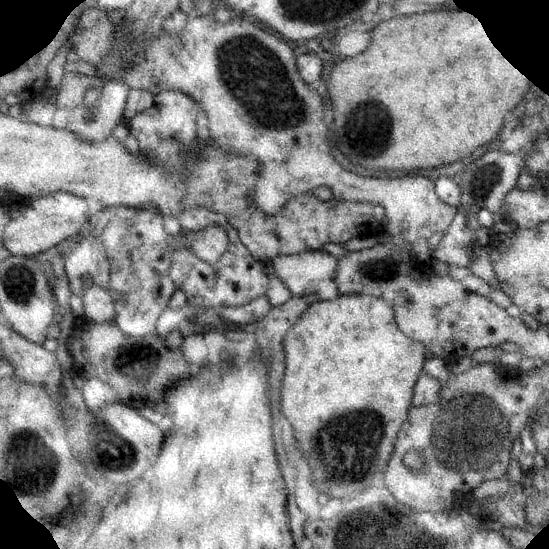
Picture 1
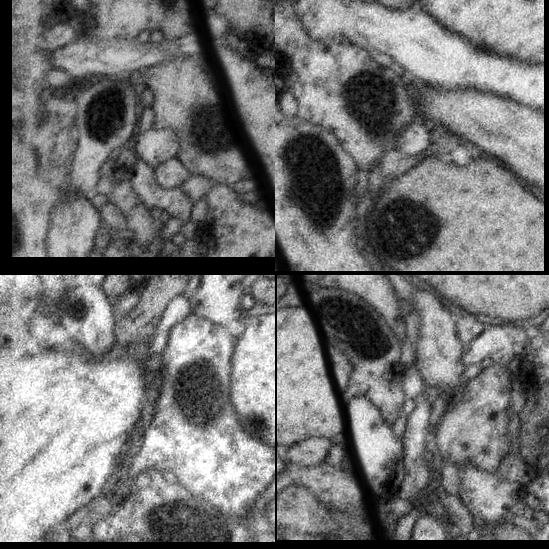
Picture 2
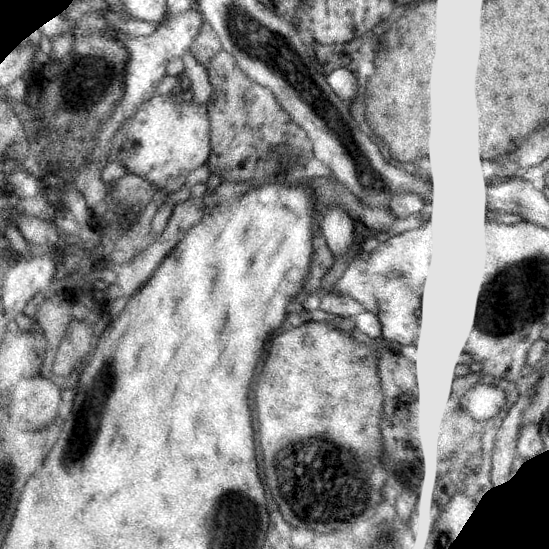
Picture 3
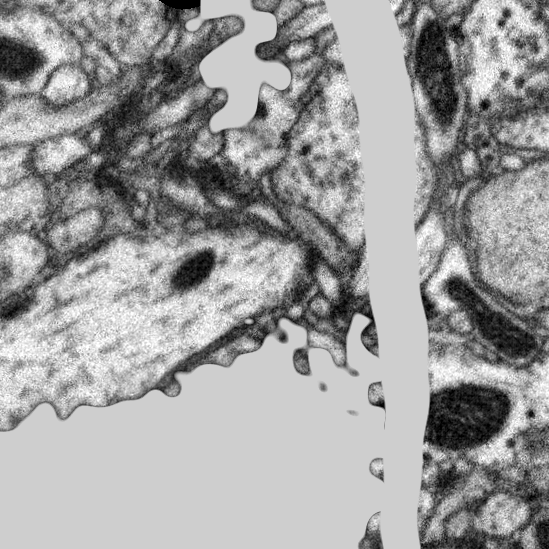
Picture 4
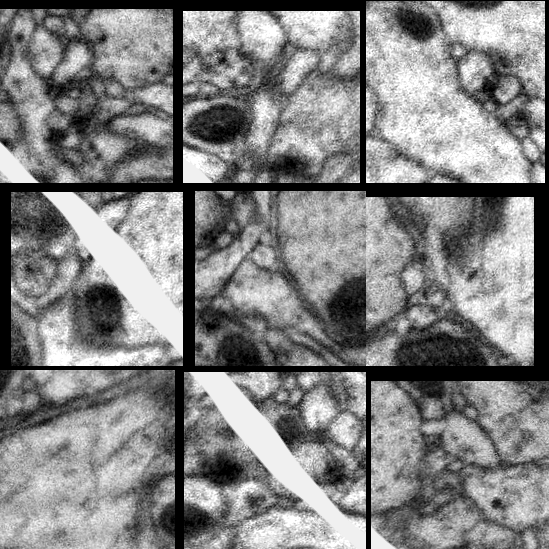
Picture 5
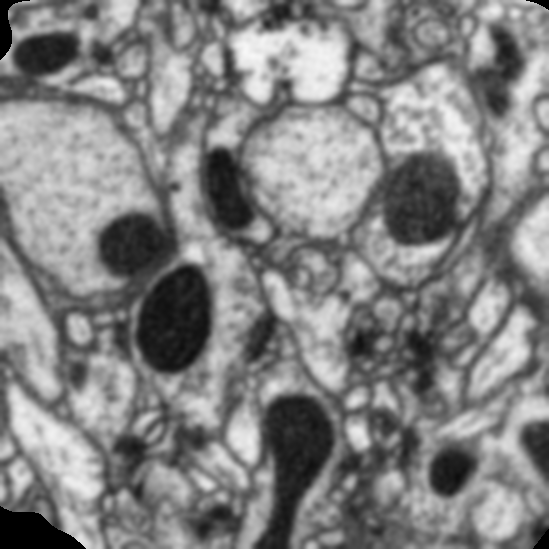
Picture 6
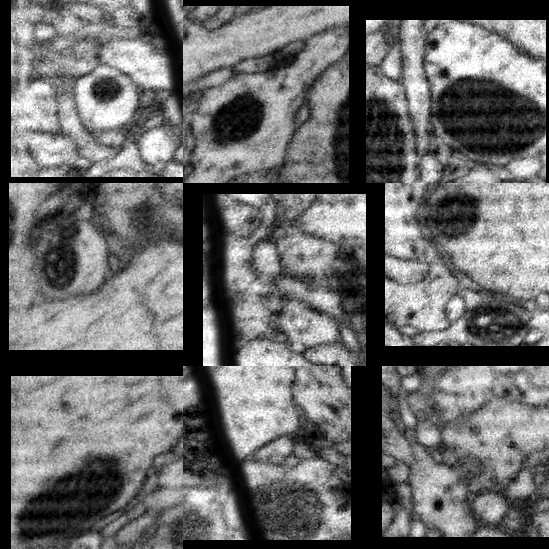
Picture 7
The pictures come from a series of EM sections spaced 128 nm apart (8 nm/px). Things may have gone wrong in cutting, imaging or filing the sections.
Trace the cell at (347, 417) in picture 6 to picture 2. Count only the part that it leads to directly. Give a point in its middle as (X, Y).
(156, 147)

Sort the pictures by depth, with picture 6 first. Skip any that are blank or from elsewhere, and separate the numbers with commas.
6, 2, 5, 1, 7, 4, 3

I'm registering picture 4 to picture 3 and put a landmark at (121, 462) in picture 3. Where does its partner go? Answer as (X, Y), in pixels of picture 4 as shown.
(30, 346)

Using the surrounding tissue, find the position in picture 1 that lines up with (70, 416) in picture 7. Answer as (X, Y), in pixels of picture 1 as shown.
(196, 528)

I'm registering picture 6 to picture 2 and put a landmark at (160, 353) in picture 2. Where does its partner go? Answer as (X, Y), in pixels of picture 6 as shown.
(436, 263)

